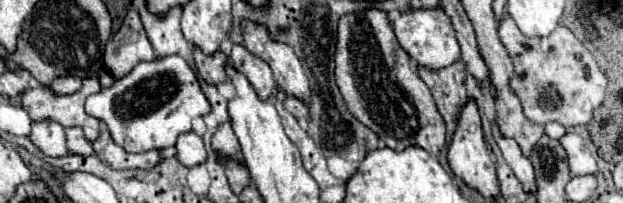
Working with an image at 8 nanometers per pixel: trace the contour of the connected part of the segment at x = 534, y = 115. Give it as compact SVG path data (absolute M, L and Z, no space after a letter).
M505 18L499 26L499 38L515 66L511 88L519 96L523 112L531 122L547 124L555 120L565 128L589 124L595 108L605 98L607 78L599 70L591 52L569 28L557 26L557 30L545 38L525 38L517 24L511 18Z

